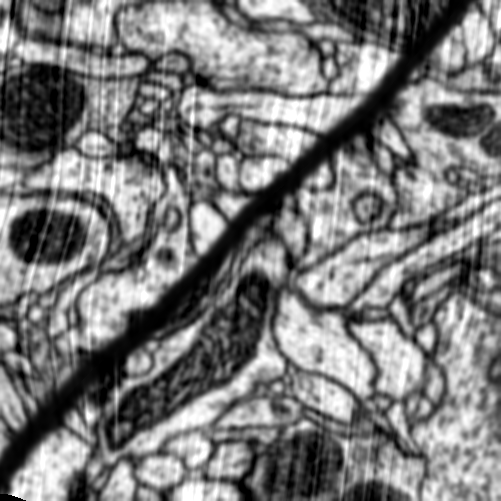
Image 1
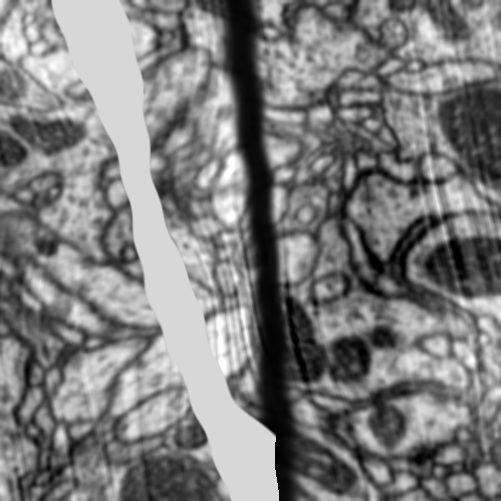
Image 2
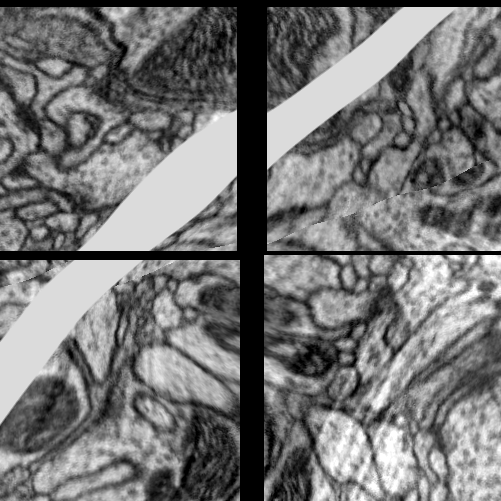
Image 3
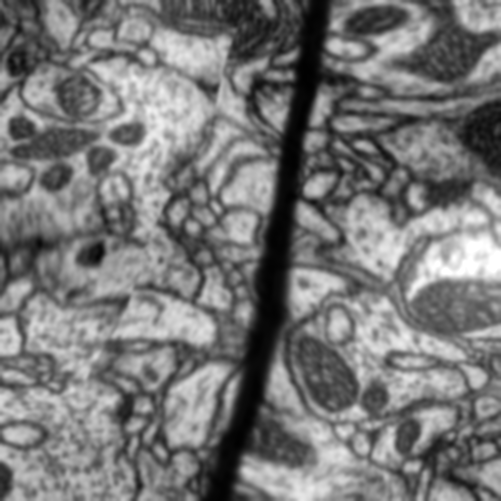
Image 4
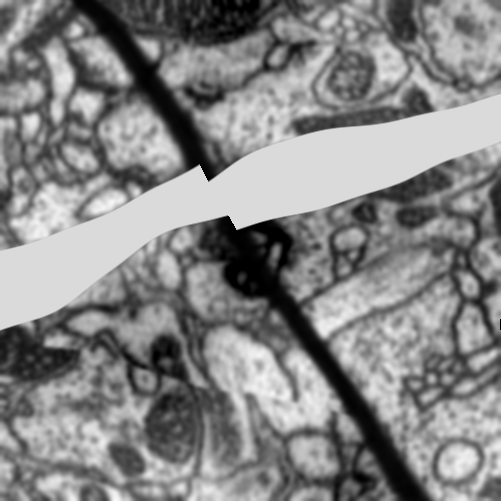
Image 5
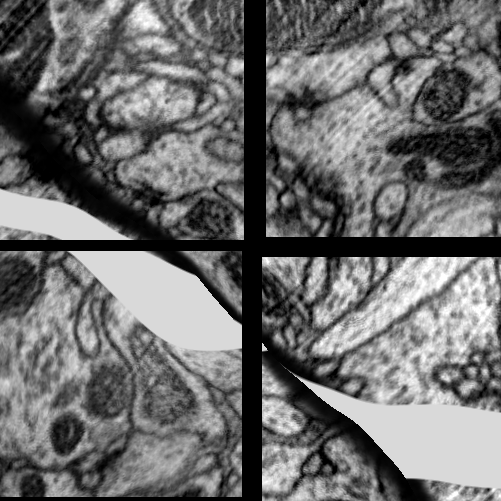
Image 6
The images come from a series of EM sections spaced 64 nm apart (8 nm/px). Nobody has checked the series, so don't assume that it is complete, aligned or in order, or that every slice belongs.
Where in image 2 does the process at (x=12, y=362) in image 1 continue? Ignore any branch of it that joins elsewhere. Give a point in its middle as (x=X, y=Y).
(x=489, y=401)

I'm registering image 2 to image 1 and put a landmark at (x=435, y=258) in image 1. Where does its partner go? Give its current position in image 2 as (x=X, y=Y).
(x=40, y=294)

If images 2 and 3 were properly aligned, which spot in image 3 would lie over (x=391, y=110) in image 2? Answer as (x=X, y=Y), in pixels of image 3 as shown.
(x=18, y=220)

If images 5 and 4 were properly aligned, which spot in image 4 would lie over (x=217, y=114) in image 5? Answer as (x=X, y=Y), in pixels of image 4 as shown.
(x=204, y=103)

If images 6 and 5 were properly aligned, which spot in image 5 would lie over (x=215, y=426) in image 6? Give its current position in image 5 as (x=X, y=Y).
(x=266, y=483)

